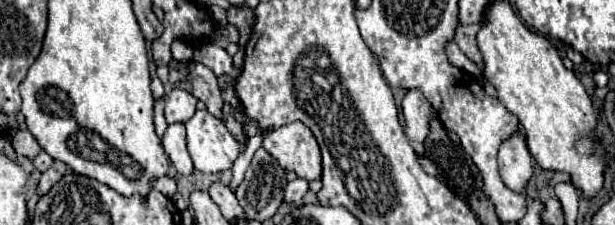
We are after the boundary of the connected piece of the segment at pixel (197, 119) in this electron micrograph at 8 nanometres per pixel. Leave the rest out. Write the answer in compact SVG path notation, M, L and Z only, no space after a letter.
M198 110L186 122L186 130L188 130L188 152L190 152L190 158L194 162L194 168L204 172L204 174L216 174L220 170L232 168L232 164L246 150L246 144L248 144L248 136L244 142L238 142L230 134L230 130L224 126L224 122L216 116L212 116L208 110Z

